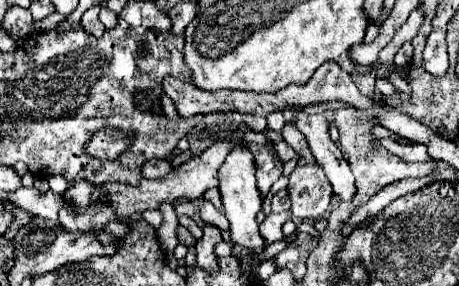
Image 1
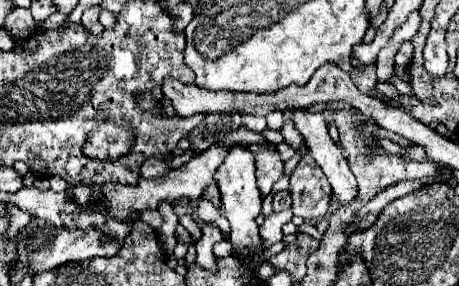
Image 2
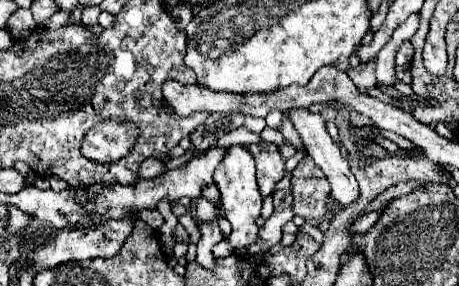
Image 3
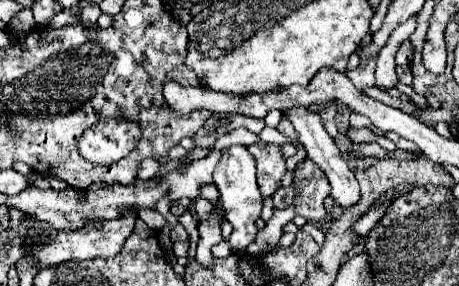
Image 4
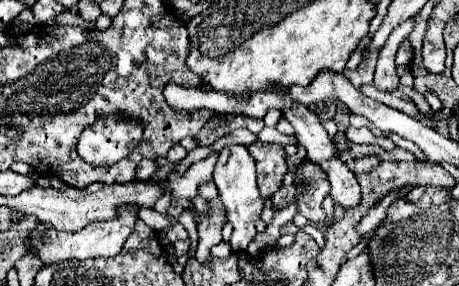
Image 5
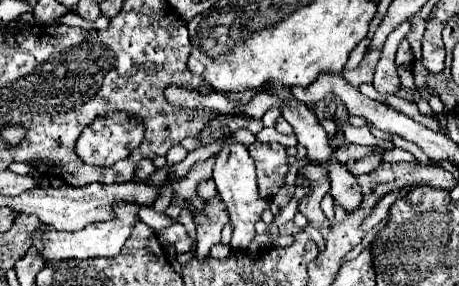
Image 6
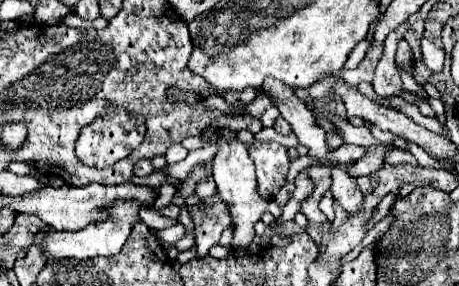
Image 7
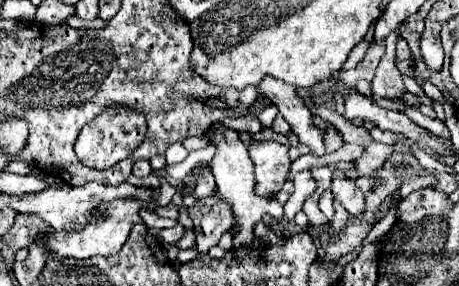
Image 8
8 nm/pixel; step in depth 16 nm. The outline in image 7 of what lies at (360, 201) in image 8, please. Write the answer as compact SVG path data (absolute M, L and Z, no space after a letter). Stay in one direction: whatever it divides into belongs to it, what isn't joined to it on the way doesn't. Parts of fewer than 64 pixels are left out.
M332 168L332 188L330 192L334 194L334 198L350 212L350 214L358 214L364 206L364 194L360 188L356 186L356 180L348 176L346 170L342 168Z

